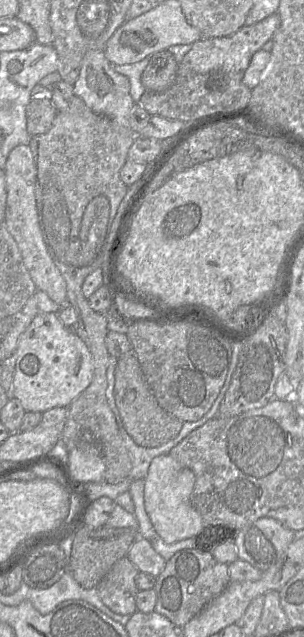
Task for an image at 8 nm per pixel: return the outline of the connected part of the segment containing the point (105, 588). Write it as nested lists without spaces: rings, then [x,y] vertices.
[[[125,556],[119,559],[95,587],[102,602],[113,612],[121,615],[132,615],[137,611],[136,576],[139,570]]]

